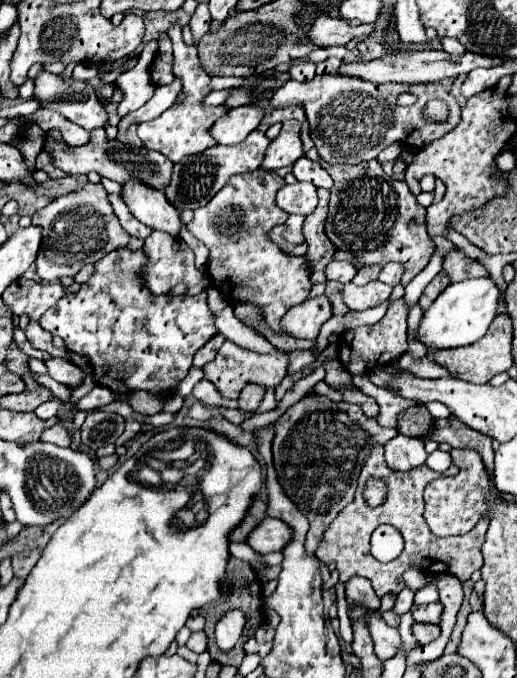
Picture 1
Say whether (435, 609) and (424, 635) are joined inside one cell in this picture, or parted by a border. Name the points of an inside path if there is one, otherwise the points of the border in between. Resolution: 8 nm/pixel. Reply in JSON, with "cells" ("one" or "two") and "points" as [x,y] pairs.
{"cells":"two","points":[[416,623],[440,625]]}

